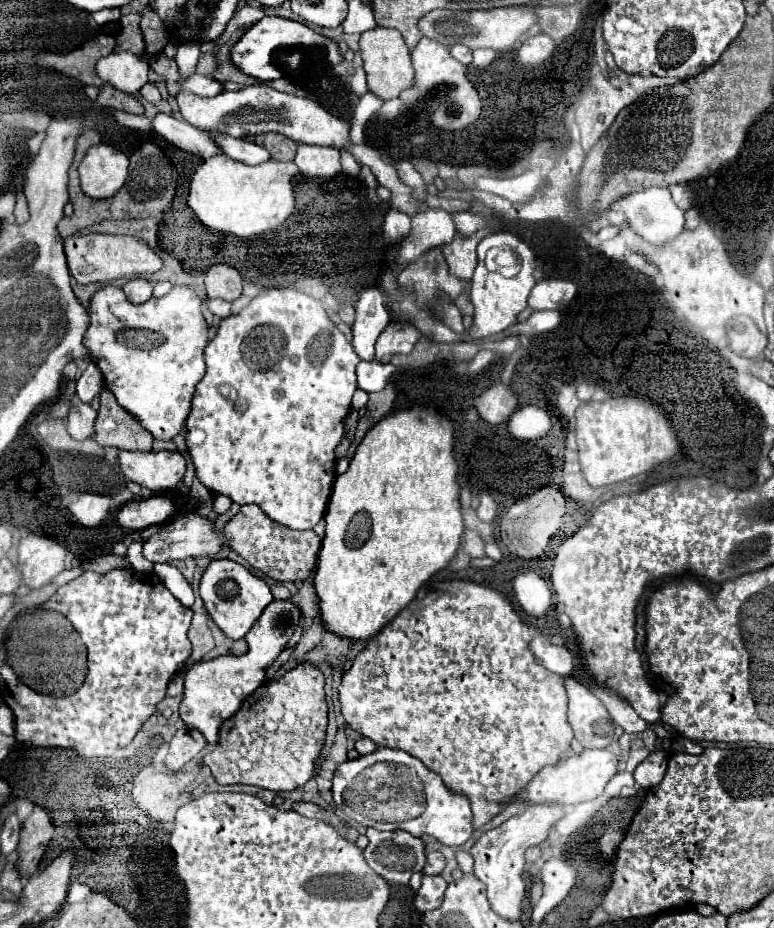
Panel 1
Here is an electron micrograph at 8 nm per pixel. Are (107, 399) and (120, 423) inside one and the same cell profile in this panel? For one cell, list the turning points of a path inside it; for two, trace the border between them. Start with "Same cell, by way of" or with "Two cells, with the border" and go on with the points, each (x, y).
Same cell, by way of (115, 409)

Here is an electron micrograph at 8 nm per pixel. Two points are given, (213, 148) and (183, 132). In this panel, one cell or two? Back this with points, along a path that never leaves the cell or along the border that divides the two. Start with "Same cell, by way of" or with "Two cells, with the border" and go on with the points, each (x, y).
Same cell, by way of (198, 141)

